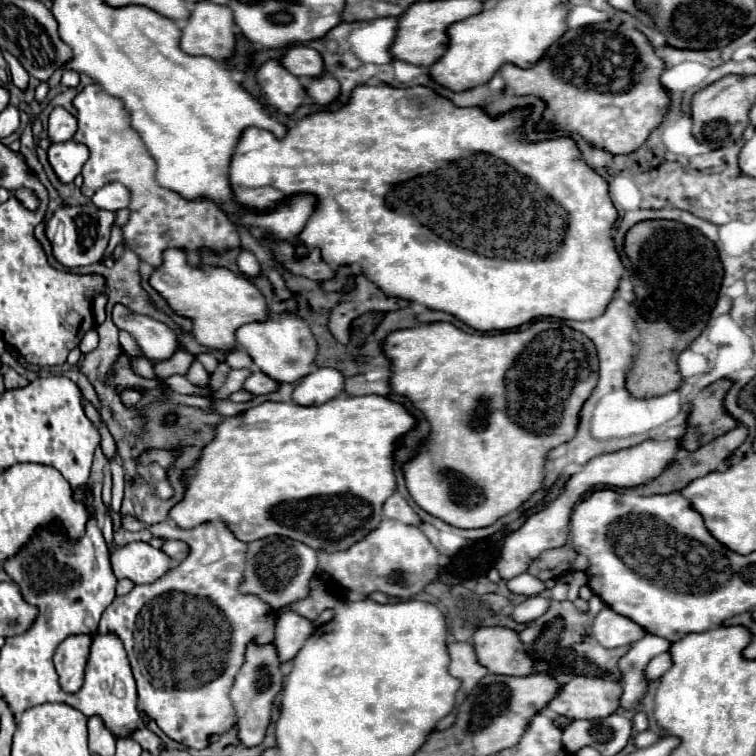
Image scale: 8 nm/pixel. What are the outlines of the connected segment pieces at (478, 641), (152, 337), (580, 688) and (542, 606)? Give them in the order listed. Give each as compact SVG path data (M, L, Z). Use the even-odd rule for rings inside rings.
M479 628L473 636L477 660L491 674L531 676L549 672L545 660L535 660L525 648L519 634L511 628Z
M125 306L113 308L113 322L121 330L127 330L151 360L169 360L179 346L177 334L167 324L149 316L131 314Z
M573 676L561 694L549 704L555 714L567 718L607 718L621 706L621 684L595 676Z
M531 596L525 602L517 604L513 610L513 620L517 622L531 622L535 618L539 618L541 614L545 614L549 608L549 600L543 596Z

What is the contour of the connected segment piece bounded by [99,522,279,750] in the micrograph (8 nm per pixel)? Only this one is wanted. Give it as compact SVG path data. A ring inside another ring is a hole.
M159 522L149 528L153 536L165 540L183 540L191 544L189 556L171 568L165 576L161 576L153 584L135 586L129 594L117 596L113 604L105 610L99 630L115 632L123 640L129 664L133 668L133 676L137 680L137 706L145 710L149 718L157 722L157 726L175 742L187 748L205 748L209 746L209 738L219 734L219 730L231 730L237 724L237 712L229 702L229 690L233 686L233 678L243 664L245 644L249 640L257 640L261 644L273 642L275 620L279 614L273 614L271 608L261 602L257 596L239 594L237 584L243 576L245 568L245 550L247 544L237 540L237 536L225 526L225 522L207 522L195 526L193 530L181 530L171 522ZM211 534L217 538L217 546L221 550L215 562L203 564L201 558L207 550L207 542Z

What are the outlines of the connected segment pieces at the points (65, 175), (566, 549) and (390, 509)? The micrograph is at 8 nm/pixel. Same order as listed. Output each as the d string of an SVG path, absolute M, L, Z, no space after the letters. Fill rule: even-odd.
M67 140L67 142L59 142L59 144L51 144L47 154L49 154L49 162L51 162L55 174L59 176L59 180L73 182L89 158L89 148L81 142Z
M567 542L567 544L561 546L561 548L545 550L545 552L529 566L529 574L537 576L539 580L559 578L561 574L573 570L575 558L577 558L577 552L575 552L573 546Z
M397 492L385 502L383 512L387 518L395 518L399 522L405 522L409 526L421 526L423 520L417 516L417 512L407 504L405 498L401 498Z

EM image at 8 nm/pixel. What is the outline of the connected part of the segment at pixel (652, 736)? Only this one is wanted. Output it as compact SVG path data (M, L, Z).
M651 730L639 732L639 734L635 736L635 744L637 744L637 748L645 748L645 746L651 746L651 744L655 744L657 740L659 740L659 736L657 736L655 732L651 732Z

